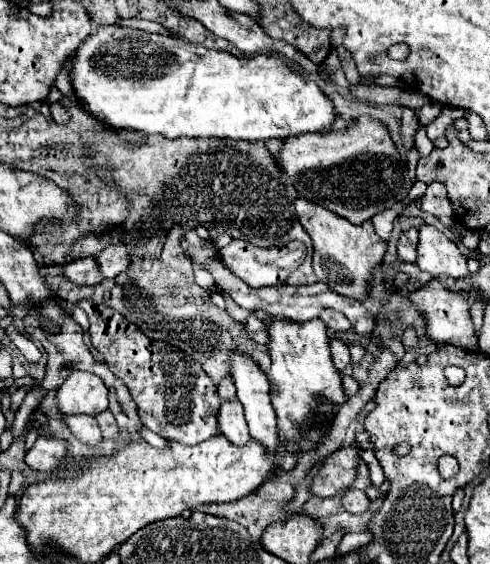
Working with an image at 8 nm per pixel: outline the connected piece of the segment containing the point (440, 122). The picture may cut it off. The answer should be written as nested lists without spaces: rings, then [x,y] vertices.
[[[442,109],[442,113],[440,113],[440,115],[426,127],[428,139],[434,143],[436,139],[444,137],[444,135],[446,135],[446,129],[452,125],[452,121],[454,121],[454,117],[452,117],[452,109],[448,109],[448,111]]]

